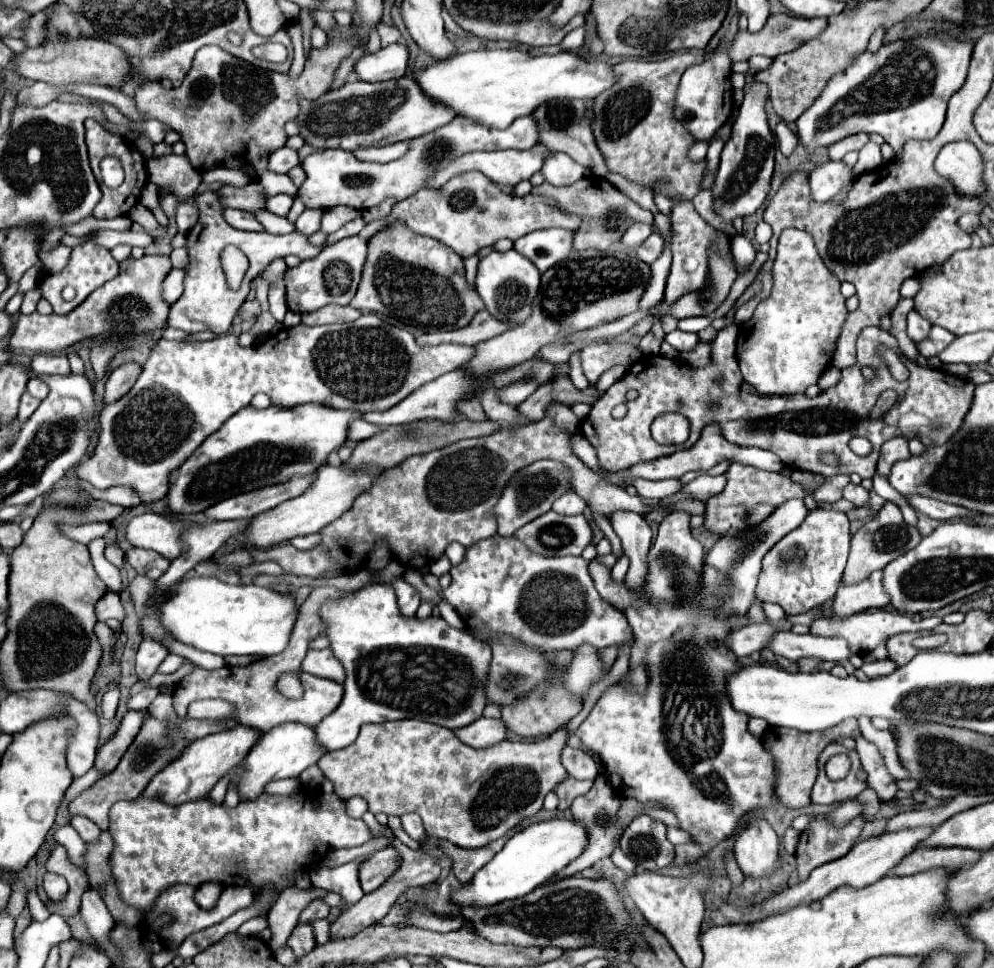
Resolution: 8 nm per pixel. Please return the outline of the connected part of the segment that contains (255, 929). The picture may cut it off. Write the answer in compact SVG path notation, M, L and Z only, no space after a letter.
M256 916L243 923L236 931L241 936L256 935L268 927L267 919L264 916Z

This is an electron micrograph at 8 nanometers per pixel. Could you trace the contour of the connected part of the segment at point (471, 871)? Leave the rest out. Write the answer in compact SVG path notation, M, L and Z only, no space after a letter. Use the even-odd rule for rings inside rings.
M425 837L421 841L421 845L439 845L439 847L443 847L443 851L449 853L451 859L453 859L453 873L461 883L469 883L475 877L475 873L483 865L487 865L495 855L487 847L473 849L473 851L471 849L459 849L459 847L451 845L449 841L437 841L437 839L431 839L431 837Z

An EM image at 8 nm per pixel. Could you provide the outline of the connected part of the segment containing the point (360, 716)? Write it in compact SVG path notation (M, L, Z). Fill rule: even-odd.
M375 583L375 585L369 585L365 589L359 589L351 595L345 595L337 601L329 601L327 605L323 605L323 611L321 611L323 619L327 621L327 629L325 629L325 635L331 639L331 649L335 653L335 657L341 661L341 665L345 667L345 697L341 701L341 705L331 713L327 715L319 725L317 725L317 739L321 741L323 747L327 747L327 751L335 751L335 749L343 749L347 745L351 745L355 739L357 739L357 733L359 733L359 727L365 725L365 723L385 723L385 721L397 721L397 719L423 719L423 721L429 721L429 723L435 723L435 725L441 725L441 727L447 727L447 729L459 729L459 727L465 727L473 721L477 721L481 715L483 715L483 709L487 707L487 695L485 695L485 687L487 687L487 667L491 663L491 647L487 643L481 643L477 641L475 637L471 637L467 631L459 631L459 629L453 629L451 625L447 625L447 621L443 617L427 617L427 619L417 619L417 617L405 617L401 615L397 603L395 603L395 591L389 583Z

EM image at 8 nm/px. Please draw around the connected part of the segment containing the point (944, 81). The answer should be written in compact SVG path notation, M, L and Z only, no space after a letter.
M927 33L917 35L909 41L893 41L881 45L879 51L863 51L853 63L831 77L823 95L797 119L797 137L803 143L807 153L815 153L817 149L829 147L849 135L855 133L879 133L899 155L903 151L905 141L909 139L931 139L935 137L945 121L947 103L953 93L957 93L967 77L969 61L973 53L971 41L957 41L947 33Z

